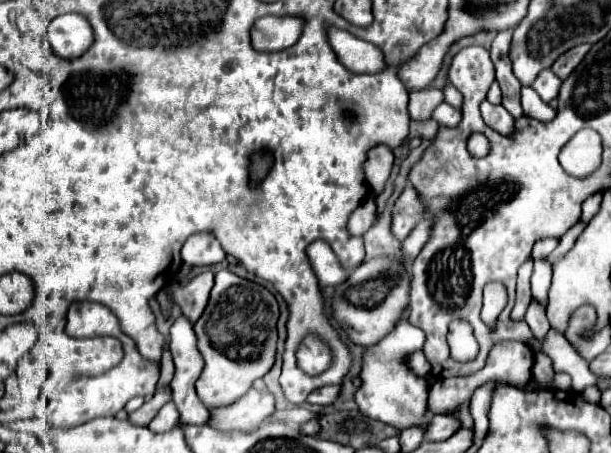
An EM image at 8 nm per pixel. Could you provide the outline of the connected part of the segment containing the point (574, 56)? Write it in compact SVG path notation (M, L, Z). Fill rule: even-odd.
M583 43L583 45L577 45L577 47L573 47L571 51L567 51L567 53L563 53L555 63L553 63L553 73L557 75L557 77L561 77L561 79L567 79L569 75L571 75L571 71L583 61L583 57L587 55L587 51L591 49L591 45L589 43Z

